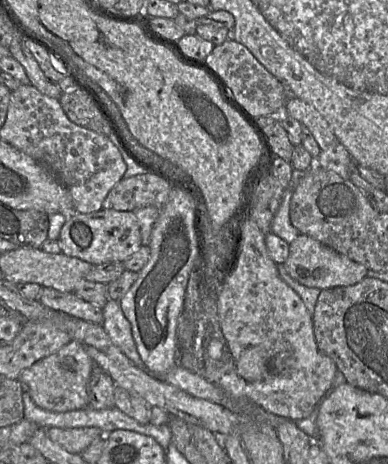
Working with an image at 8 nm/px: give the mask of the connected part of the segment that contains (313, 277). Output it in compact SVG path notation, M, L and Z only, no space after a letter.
M299 234L289 244L289 254L284 265L287 273L294 280L304 286L320 290L354 285L366 278L368 272L364 265L349 259L305 234Z

